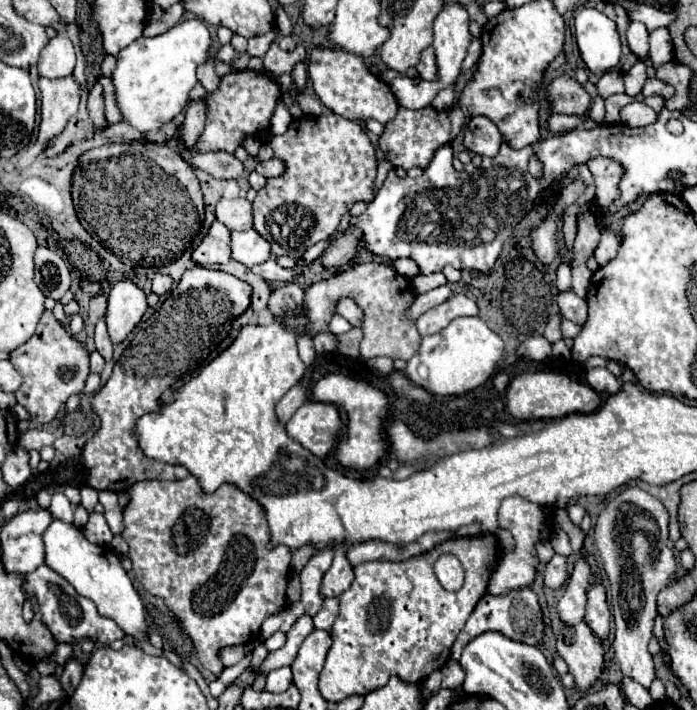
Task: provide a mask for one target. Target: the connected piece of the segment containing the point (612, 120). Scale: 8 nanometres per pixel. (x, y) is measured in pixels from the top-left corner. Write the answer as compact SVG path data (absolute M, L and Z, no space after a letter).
M625 93L616 94L605 99L605 119L604 122L606 124L616 124L621 123L620 119L620 109L624 107L624 105L629 102L644 100L644 96L642 94L637 95L636 97L629 97Z

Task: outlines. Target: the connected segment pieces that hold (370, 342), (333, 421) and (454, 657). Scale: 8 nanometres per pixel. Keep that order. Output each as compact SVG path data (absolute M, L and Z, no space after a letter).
M360 263L352 269L330 277L328 281L314 283L306 289L306 315L310 319L312 335L320 331L328 331L328 323L334 315L336 301L342 297L352 297L358 307L364 311L362 321L362 341L359 345L360 355L364 359L372 357L390 357L390 359L404 359L408 361L420 347L420 333L416 329L416 321L406 317L408 307L412 305L416 293L412 287L412 279L402 277L392 265L386 263Z
M318 401L304 403L286 423L288 437L298 441L304 449L308 449L320 459L324 459L336 449L340 429L342 419L338 407Z
M522 589L522 591L512 591L508 595L502 595L502 597L480 599L480 603L472 611L470 619L466 621L464 629L460 631L456 643L452 645L450 661L458 661L466 643L472 641L474 637L486 633L486 631L498 631L498 633L510 637L512 641L522 641L526 645L540 645L542 639L544 639L544 615L542 615L536 593L530 591L530 589Z

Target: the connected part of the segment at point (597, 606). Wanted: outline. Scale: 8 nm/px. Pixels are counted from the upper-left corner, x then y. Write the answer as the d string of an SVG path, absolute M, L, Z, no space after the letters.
M594 585L588 589L588 605L586 605L586 617L584 623L590 627L590 631L598 639L608 639L610 635L610 609L606 603L606 591L602 585Z

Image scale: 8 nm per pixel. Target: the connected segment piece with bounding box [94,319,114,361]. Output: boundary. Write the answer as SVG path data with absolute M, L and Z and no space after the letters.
M104 319L102 321L98 321L98 325L96 325L96 349L98 349L98 353L104 357L104 361L110 361L112 359L112 343L110 343L110 337L108 337L108 331L106 331L106 323L104 323Z

